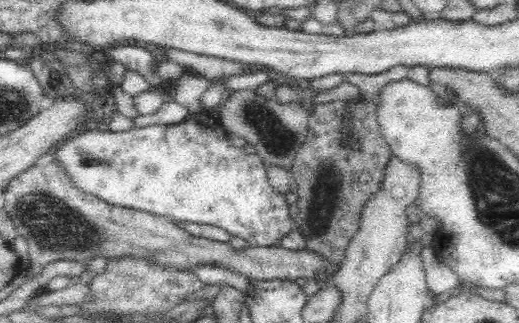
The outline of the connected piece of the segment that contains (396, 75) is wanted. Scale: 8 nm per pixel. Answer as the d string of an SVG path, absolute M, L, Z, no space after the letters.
M401 63L375 75L352 73L345 74L345 77L348 82L359 87L362 93L360 99L369 103L369 101L377 99L380 91L389 83L406 79L407 73L409 73L409 66Z

